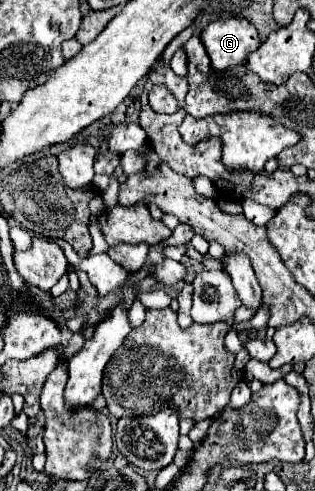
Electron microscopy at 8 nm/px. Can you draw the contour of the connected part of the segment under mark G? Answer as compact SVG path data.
M248 19L212 21L200 35L212 69L224 71L228 67L244 65L248 55L260 47L258 33Z

